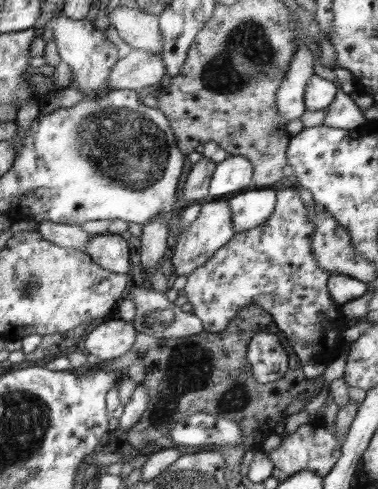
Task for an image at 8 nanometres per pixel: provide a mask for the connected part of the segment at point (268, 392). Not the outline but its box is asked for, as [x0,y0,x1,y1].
[126,304,325,456]

